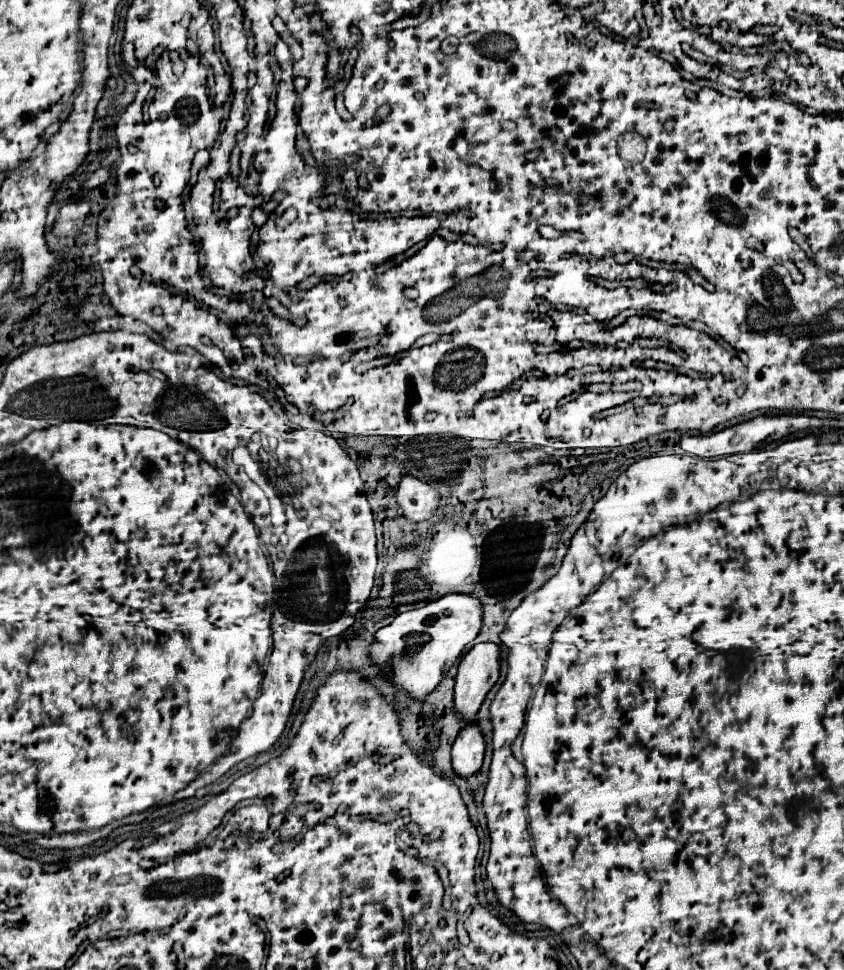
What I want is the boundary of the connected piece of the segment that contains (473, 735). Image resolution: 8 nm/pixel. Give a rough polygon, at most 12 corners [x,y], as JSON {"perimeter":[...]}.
{"perimeter":[[466,725],[452,745],[452,769],[468,779],[482,767],[484,739]]}

